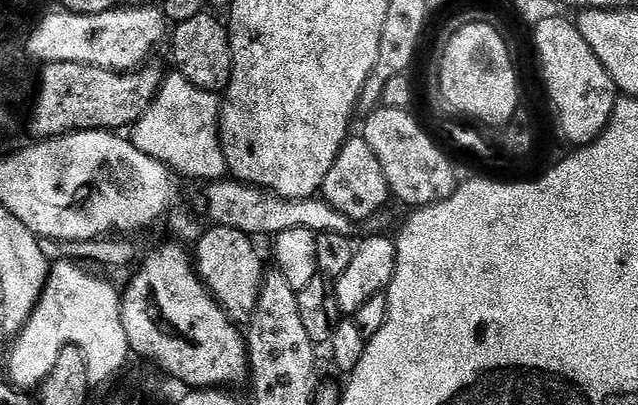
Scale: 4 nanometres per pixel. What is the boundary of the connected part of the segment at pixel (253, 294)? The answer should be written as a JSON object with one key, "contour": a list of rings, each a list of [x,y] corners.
{"contour":[[[213,225],[195,244],[197,274],[201,276],[202,283],[208,287],[209,294],[238,325],[248,324],[261,292],[263,266],[261,267],[261,255],[253,243],[256,242],[250,236],[239,233],[239,229]]]}

